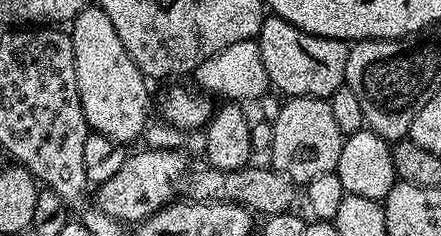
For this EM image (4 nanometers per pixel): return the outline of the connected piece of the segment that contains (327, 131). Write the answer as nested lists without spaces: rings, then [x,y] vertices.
[[[289,97],[283,103],[285,105],[277,111],[276,118],[272,121],[271,168],[286,175],[293,183],[307,183],[318,179],[318,175],[333,172],[338,163],[338,155],[342,155],[345,134],[340,132],[338,123],[334,120],[331,100],[323,97]]]

